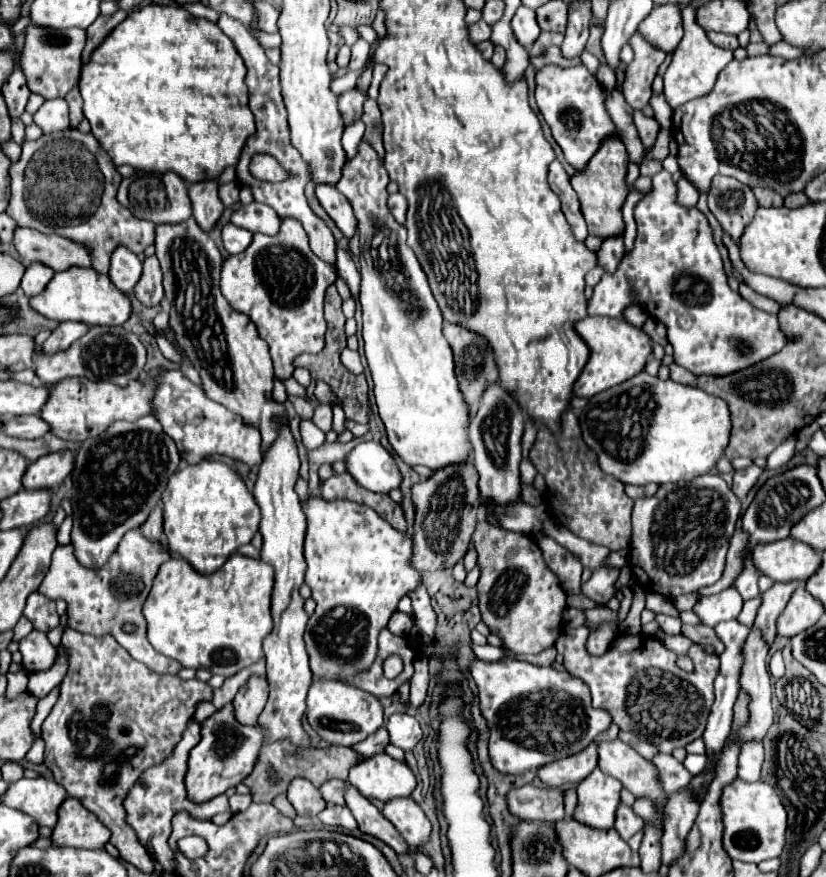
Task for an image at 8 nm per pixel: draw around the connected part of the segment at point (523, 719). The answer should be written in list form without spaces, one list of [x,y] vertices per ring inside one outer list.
[[[478,660],[472,666],[472,676],[478,684],[478,698],[484,718],[490,724],[490,760],[492,766],[502,774],[522,774],[526,770],[536,772],[538,768],[578,754],[588,744],[596,740],[600,732],[604,732],[612,724],[612,716],[608,710],[600,710],[592,706],[590,688],[576,676],[566,670],[554,670],[552,666],[536,666],[524,660],[500,660],[500,662],[484,662]]]

